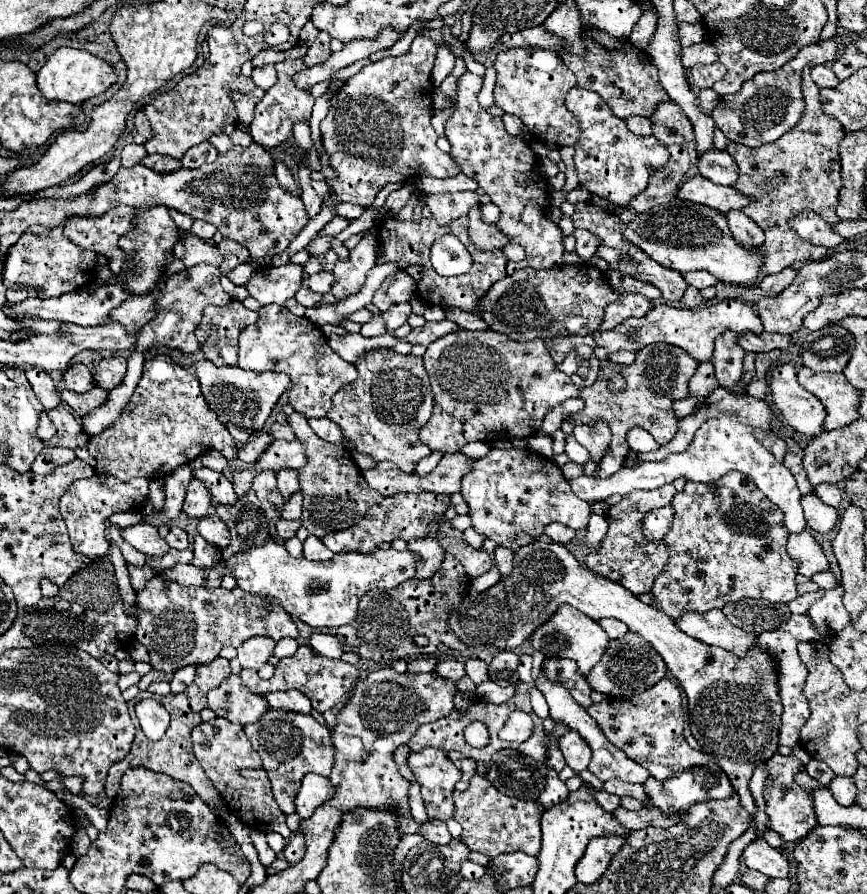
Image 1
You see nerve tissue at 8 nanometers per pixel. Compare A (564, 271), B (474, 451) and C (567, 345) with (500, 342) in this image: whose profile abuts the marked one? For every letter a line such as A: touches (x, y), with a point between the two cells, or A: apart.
A: touches (516, 340)
B: touches (474, 441)
C: touches (550, 352)

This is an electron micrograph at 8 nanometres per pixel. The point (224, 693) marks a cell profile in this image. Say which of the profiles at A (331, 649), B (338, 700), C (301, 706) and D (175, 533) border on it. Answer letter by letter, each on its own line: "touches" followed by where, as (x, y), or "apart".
A: apart
B: touches (246, 688)
C: touches (267, 701)
D: apart

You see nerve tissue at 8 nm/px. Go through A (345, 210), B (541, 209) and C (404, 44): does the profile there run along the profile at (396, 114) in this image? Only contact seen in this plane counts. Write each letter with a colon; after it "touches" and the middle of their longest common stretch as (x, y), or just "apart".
A: touches (353, 202)
B: touches (456, 161)
C: touches (400, 54)

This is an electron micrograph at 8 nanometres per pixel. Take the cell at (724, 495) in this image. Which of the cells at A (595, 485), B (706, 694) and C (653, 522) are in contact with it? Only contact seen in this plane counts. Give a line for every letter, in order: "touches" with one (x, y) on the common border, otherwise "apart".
A: touches (755, 486)
B: touches (663, 612)
C: touches (671, 520)

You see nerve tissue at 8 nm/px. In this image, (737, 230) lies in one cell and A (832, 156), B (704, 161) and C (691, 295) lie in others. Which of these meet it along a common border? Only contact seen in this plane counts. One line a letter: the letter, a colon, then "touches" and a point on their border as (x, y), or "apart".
A: touches (755, 224)
B: apart
C: apart

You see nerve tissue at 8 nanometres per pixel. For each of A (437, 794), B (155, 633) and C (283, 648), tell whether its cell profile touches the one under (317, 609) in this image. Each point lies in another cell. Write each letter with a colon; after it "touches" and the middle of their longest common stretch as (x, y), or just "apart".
A: apart
B: touches (252, 592)
C: apart

